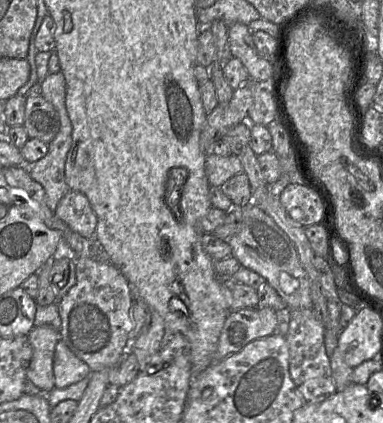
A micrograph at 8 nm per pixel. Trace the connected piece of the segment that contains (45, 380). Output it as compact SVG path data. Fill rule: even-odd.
M34 326L27 335L32 347L32 358L26 377L44 393L50 392L54 386L54 352L60 338L60 331L51 326Z

